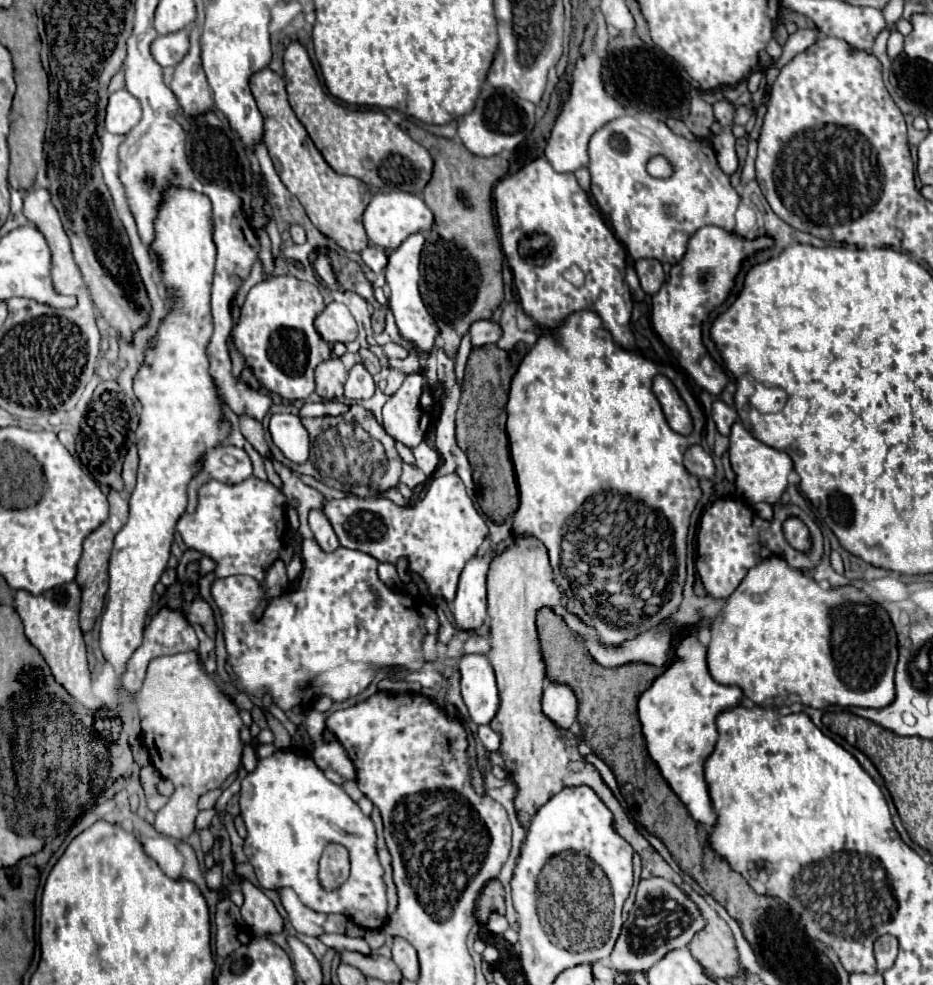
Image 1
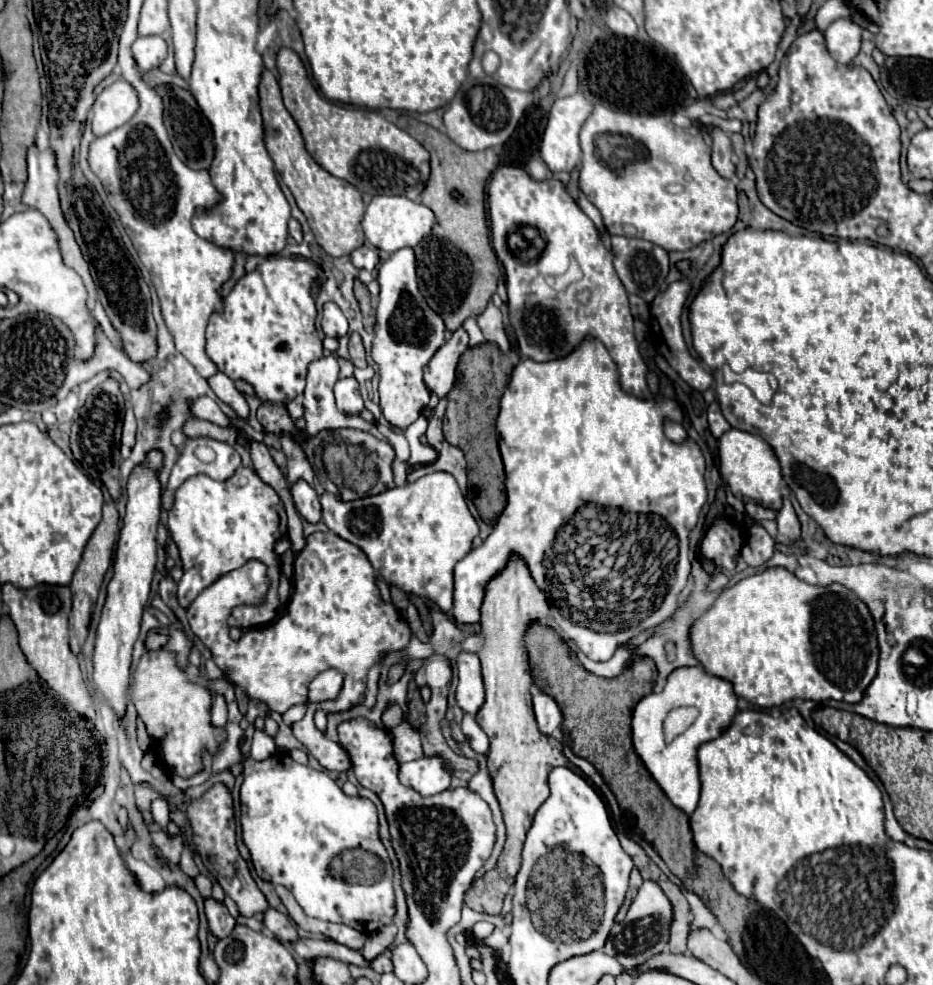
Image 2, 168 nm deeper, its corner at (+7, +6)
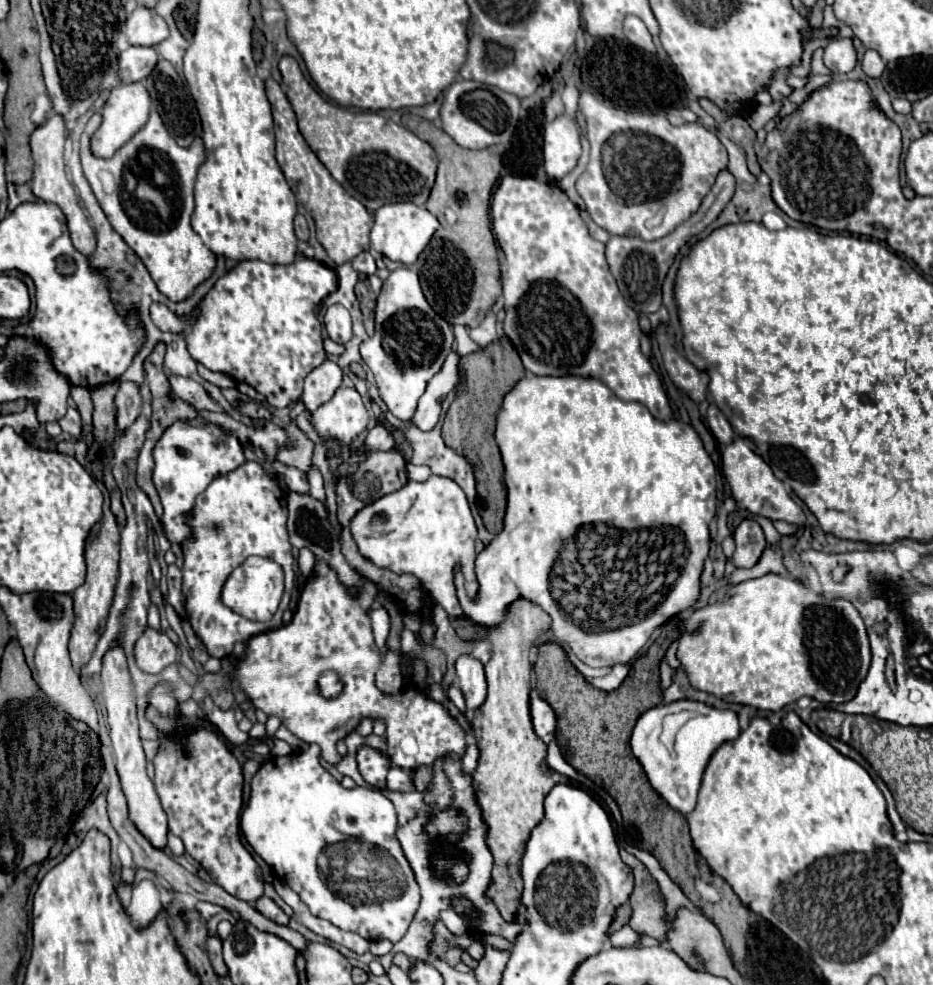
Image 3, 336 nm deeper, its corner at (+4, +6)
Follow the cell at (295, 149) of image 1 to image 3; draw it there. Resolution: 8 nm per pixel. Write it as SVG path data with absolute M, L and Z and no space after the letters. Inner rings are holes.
M272 77L266 79L266 95L272 105L272 117L274 117L276 161L280 165L290 189L294 191L296 199L310 211L310 215L316 223L316 239L326 249L328 257L338 265L352 261L356 255L366 251L370 245L368 235L374 225L372 215L366 211L366 207L358 199L354 199L352 195L348 195L344 191L344 187L330 175L330 171L312 153L312 149L308 147L308 143L304 141L304 137L298 131L296 115L288 103L284 91Z

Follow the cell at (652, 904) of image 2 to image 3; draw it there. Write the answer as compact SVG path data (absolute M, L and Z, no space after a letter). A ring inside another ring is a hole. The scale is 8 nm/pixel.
M624 925L620 931L616 931L616 933L610 935L612 947L626 947L626 949L640 947L640 939L642 939L642 935L636 933L630 925Z

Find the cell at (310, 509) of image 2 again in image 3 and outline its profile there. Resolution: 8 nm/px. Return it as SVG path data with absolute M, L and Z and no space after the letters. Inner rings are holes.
M272 461L270 467L272 467L274 473L284 475L290 491L296 491L296 493L302 493L302 495L310 495L310 483L308 483L306 473L302 473L298 469L292 469L292 467L284 467L278 461Z

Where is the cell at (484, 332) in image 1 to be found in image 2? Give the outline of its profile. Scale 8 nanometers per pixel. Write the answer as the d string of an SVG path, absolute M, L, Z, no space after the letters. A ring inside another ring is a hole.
M457 329L451 339L433 355L425 369L425 385L439 399L443 399L455 385L455 369L461 353L467 349L467 333Z

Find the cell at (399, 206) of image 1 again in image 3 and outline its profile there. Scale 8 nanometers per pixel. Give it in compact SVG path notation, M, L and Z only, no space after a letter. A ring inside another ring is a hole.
M408 201L406 203L386 203L374 213L370 245L392 261L412 265L418 259L418 255L424 251L424 247L428 245L428 241L432 239L438 227L440 227L438 219L426 207L418 207Z

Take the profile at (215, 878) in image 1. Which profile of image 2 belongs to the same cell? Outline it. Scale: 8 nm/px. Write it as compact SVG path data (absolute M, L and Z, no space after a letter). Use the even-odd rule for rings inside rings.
M207 899L205 913L209 919L209 929L217 939L225 939L233 931L235 919L229 915L229 911L223 903L217 903L215 899Z

